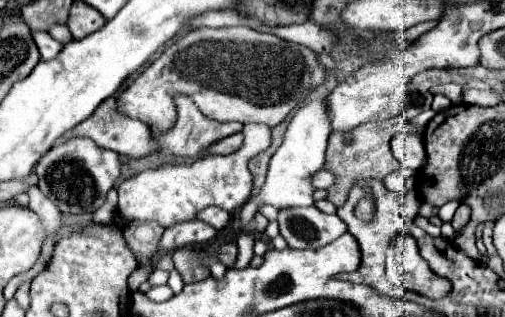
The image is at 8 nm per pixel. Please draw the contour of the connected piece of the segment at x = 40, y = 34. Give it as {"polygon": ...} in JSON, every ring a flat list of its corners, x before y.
{"polygon":[[31,31,31,35,33,35,33,41,35,41,35,45,37,45,43,61,53,59,53,57,63,49,63,45,61,45,59,41,55,41,55,39,53,39,49,33,45,33,45,31]]}

